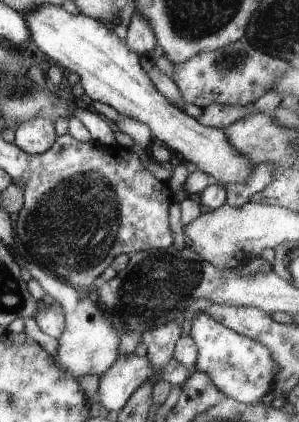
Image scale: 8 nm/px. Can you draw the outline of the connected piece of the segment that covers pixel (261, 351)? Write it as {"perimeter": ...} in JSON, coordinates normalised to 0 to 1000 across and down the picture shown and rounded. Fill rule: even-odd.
{"perimeter":[[[682,739],[642,756],[635,794],[662,820],[662,848],[649,863],[656,879],[689,882],[709,896],[709,905],[736,919],[736,929],[796,953],[836,955],[873,950],[910,927],[923,867],[910,853],[910,836],[883,815],[776,787]]]}

